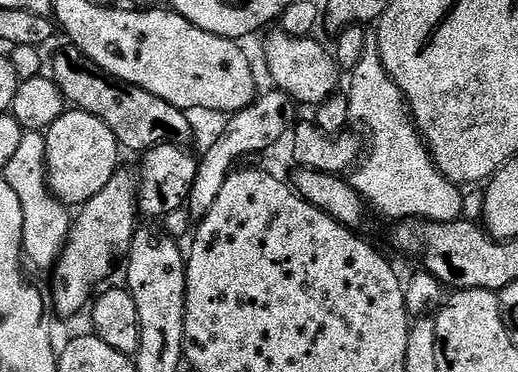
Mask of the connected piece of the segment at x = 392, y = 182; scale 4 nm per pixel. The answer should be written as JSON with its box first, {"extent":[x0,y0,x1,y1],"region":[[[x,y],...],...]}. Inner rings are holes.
{"extent":[345,35,463,222],"region":[[[377,35],[366,37],[364,56],[349,73],[350,92],[345,93],[350,111],[350,119],[356,125],[366,127],[368,137],[368,151],[363,155],[360,163],[349,173],[348,182],[359,192],[371,209],[374,208],[382,216],[387,216],[390,222],[404,220],[456,220],[462,216],[463,189],[453,184],[447,176],[434,164],[430,157],[430,150],[426,147],[417,127],[412,123],[408,111],[406,98],[396,86],[396,82],[388,74],[384,62],[380,59],[380,46]]]}

